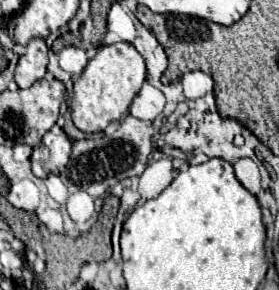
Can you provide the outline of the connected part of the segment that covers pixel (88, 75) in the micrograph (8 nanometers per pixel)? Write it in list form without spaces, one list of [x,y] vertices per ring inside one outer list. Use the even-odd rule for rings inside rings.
[[[114,43],[98,49],[88,61],[80,79],[74,83],[72,95],[72,121],[84,133],[100,133],[108,123],[122,119],[128,113],[132,99],[138,95],[146,79],[146,65],[142,55],[130,43]]]

